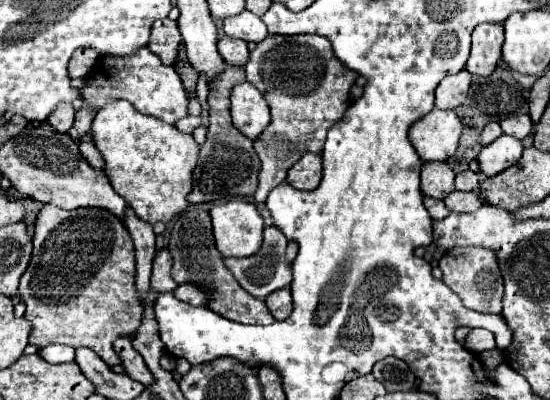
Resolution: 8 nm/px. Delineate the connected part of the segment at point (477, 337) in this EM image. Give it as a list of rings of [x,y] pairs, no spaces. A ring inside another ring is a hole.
[[[472,329],[466,337],[466,349],[472,353],[482,353],[486,349],[496,349],[494,335],[484,329]]]

